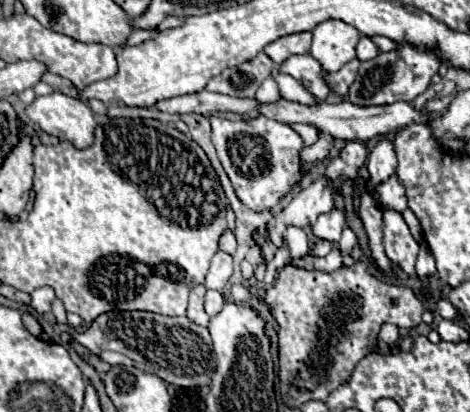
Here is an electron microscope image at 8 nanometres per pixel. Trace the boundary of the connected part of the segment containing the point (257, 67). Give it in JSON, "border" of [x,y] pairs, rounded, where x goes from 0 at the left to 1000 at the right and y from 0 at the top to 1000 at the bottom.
{"border":[[[553,126],[545,141],[455,184],[438,214],[464,228],[536,238],[553,214],[553,204],[574,184],[579,165],[583,165],[583,150],[562,126]]]}

